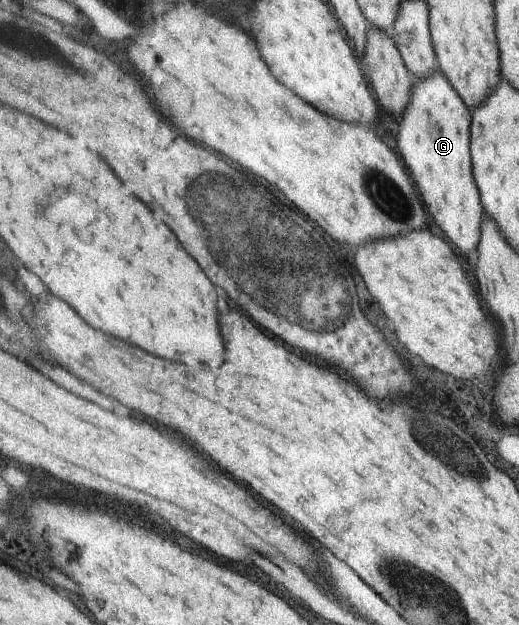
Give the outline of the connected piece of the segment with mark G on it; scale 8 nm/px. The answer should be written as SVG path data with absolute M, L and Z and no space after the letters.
M441 70L426 80L415 80L412 102L401 118L398 148L412 172L421 198L438 226L456 246L472 254L483 237L484 205L475 179L471 153L473 113Z

